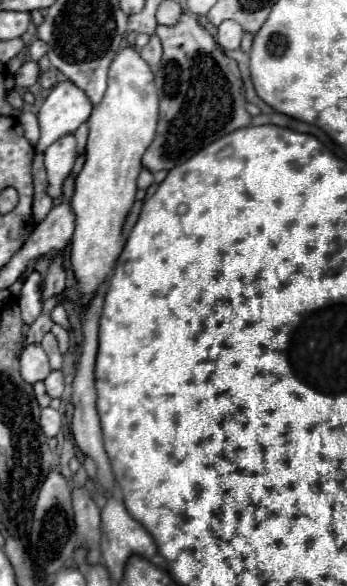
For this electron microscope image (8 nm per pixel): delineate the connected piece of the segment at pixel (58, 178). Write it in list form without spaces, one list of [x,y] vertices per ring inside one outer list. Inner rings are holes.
[[[60,137],[44,151],[44,165],[48,171],[48,193],[50,197],[62,195],[62,181],[70,175],[76,159],[76,137]]]

